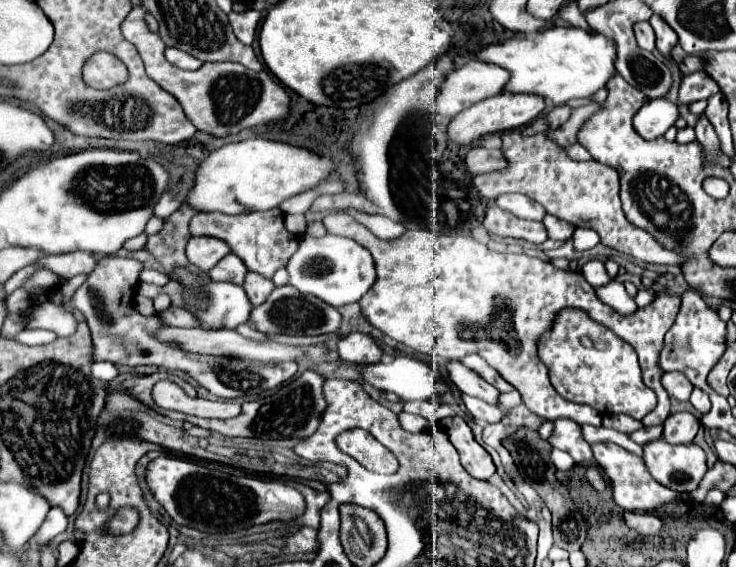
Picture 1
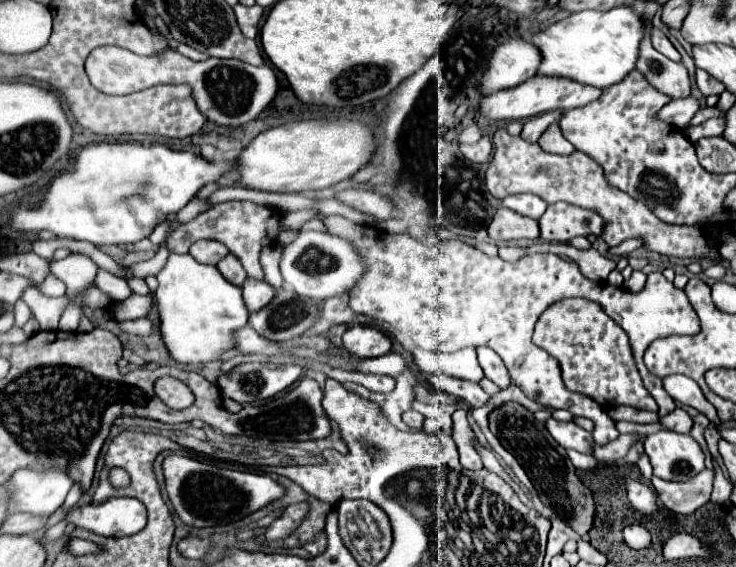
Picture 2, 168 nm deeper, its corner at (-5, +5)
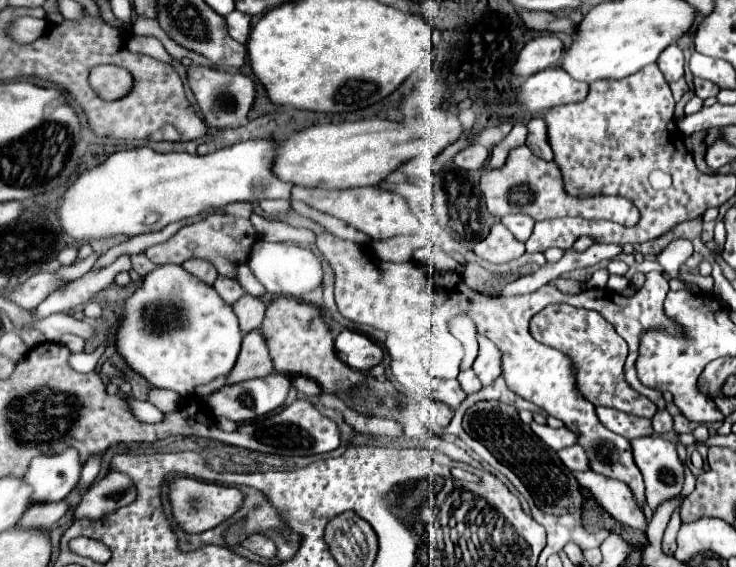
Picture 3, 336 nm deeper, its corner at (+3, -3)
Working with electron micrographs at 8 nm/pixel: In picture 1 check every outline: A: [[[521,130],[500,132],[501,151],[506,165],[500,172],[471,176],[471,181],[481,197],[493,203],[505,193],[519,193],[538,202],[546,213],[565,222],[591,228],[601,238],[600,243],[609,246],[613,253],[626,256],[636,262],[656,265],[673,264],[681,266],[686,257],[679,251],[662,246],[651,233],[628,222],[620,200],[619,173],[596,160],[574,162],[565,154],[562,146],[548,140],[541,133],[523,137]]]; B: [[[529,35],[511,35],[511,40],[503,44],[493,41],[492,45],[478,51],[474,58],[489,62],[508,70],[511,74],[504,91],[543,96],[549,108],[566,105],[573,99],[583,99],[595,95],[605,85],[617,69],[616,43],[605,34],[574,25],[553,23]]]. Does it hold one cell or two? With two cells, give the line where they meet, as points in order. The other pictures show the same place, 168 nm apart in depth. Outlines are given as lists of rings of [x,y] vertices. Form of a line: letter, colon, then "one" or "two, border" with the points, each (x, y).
A: one
B: one

